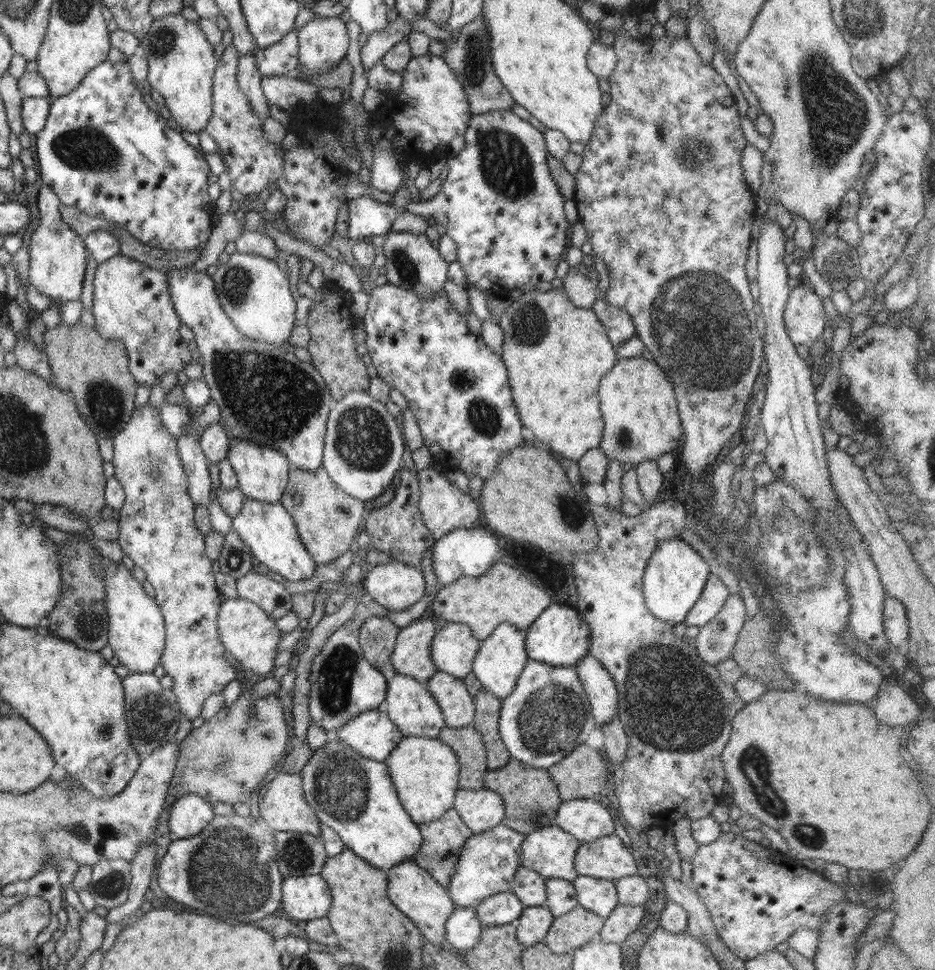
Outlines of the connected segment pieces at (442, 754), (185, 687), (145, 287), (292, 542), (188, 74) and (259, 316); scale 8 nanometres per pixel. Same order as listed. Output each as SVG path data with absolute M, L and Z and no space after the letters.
M403 736L383 763L388 767L388 774L398 793L400 804L417 825L436 820L453 808L455 794L459 789L459 762L456 753L440 739Z
M150 401L134 410L128 424L113 438L114 477L125 492L125 501L119 511L119 537L123 554L129 556L135 566L142 568L156 591L154 601L158 604L166 636L160 664L166 675L173 678L173 693L177 696L181 716L194 721L200 717L204 700L212 694L223 692L225 686L241 676L240 670L232 668L225 658L225 647L218 633L218 612L221 592L218 590L212 561L205 553L205 536L195 525L195 504L188 494L188 481L178 454L177 440L166 430L160 418L160 409Z
M121 254L99 263L93 278L91 309L95 318L95 329L104 338L116 339L124 343L129 358L129 371L132 373L137 387L143 385L152 390L154 386L160 384L163 374L184 371L186 365L194 358L192 352L188 350L188 342L180 336L181 320L171 301L165 271L149 267Z
M244 497L240 512L232 519L233 530L251 548L252 554L265 564L270 571L277 572L286 578L286 582L303 581L313 574L317 575L316 563L300 540L295 522L283 504L262 502Z
M181 13L153 19L150 30L142 37L140 49L147 60L148 82L162 95L166 108L176 123L181 126L182 130L195 134L206 130L206 125L210 122L214 112L213 74L218 61L214 57L214 46L208 42L203 30L200 30L196 23L182 17Z
M238 253L224 256L212 276L221 307L234 326L248 338L277 347L289 342L292 328L299 324L287 275L277 263L256 254Z

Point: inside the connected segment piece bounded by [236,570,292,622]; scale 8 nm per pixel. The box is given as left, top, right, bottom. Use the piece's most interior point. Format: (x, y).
(272, 597)

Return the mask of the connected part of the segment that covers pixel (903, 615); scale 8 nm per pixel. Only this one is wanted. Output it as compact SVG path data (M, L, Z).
M886 596L884 602L884 632L892 646L906 645L909 637L908 613L906 608L892 596Z

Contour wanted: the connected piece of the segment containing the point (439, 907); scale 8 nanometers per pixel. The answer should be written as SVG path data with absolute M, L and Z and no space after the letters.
M413 861L402 862L386 870L386 873L387 895L390 902L414 922L424 938L427 938L432 944L446 944L445 924L456 907L447 889L432 878L428 871L417 866Z

